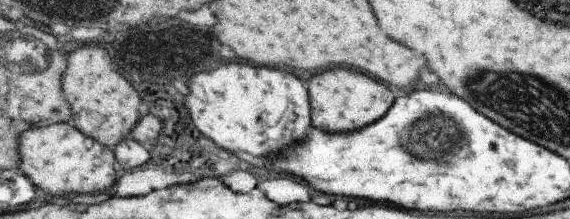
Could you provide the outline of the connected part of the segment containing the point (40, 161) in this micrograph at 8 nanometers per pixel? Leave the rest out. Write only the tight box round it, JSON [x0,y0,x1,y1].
[16,123,116,196]

